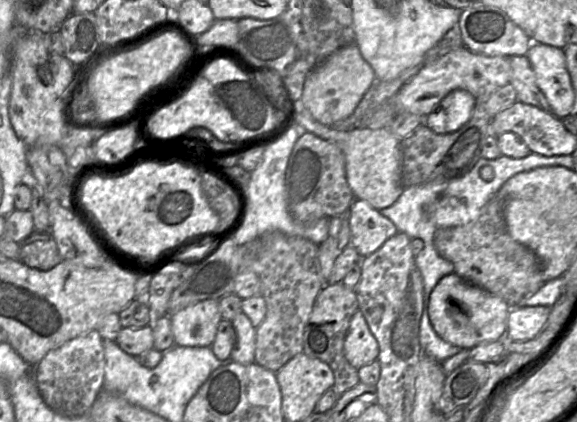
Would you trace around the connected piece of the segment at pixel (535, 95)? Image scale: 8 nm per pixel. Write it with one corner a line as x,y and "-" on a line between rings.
514,55
509,57
511,65
510,84
516,90
517,101
533,105
554,114
544,94
536,84
535,74
526,55

